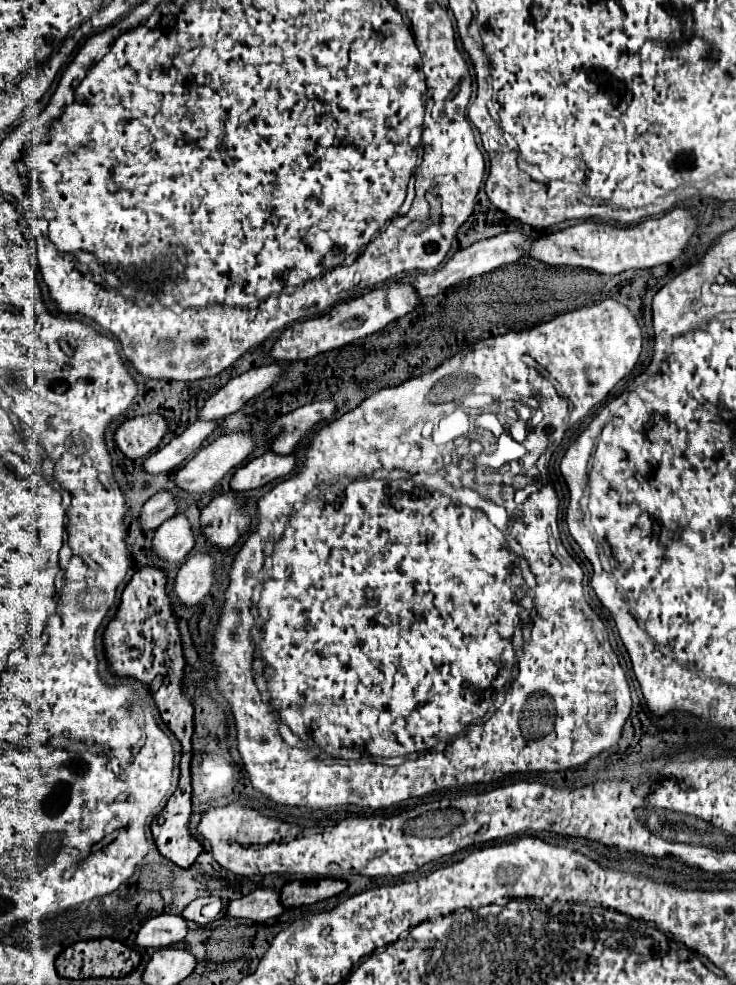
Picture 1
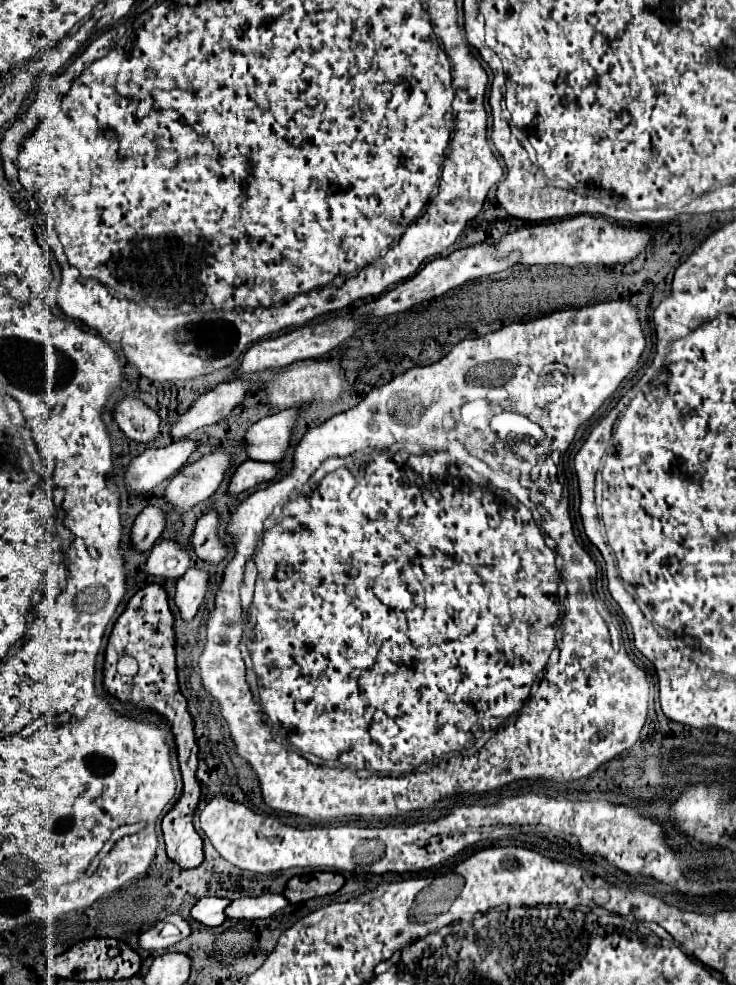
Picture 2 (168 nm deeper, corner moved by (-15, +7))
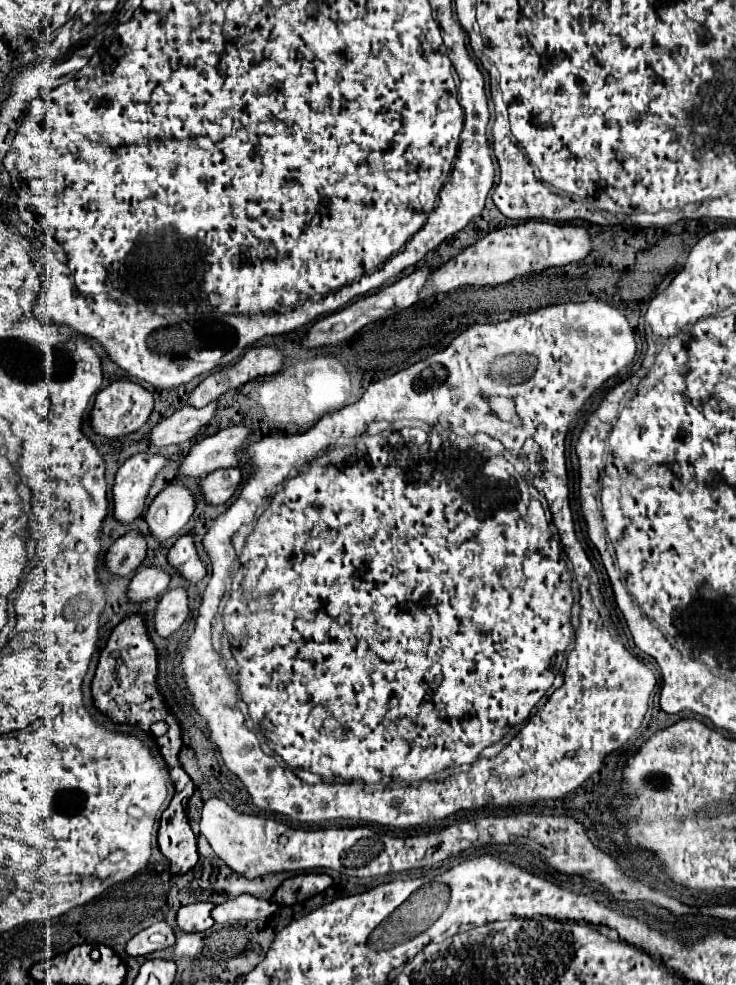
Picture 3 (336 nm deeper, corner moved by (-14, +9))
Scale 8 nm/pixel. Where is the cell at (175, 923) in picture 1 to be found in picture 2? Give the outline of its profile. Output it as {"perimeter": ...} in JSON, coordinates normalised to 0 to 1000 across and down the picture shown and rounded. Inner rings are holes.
{"perimeter":[[[231,928],[223,934],[212,936],[201,946],[196,946],[188,958],[193,964],[226,964],[234,958],[253,952],[255,948],[258,948],[258,938],[247,930]]]}

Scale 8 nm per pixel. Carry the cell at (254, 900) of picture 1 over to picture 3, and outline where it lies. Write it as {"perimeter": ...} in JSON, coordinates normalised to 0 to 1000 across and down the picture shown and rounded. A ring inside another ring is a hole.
{"perimeter":[[[341,908],[308,914],[289,922],[287,930],[292,936],[322,936],[322,934],[352,934],[368,930],[379,920],[368,914],[355,914]]]}

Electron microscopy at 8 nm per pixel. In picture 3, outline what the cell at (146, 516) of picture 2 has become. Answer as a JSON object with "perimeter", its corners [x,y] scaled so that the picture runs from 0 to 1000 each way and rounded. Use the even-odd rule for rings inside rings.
{"perimeter":[[[175,538],[159,546],[143,564],[143,575],[159,585],[181,583],[200,562],[200,544],[189,538]]]}

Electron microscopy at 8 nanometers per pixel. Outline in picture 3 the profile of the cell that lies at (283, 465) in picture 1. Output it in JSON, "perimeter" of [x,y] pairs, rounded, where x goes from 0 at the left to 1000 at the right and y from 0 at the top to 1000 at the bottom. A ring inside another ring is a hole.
{"perimeter":[[[327,475],[292,477],[273,485],[273,497],[284,512],[306,512],[327,491]]]}

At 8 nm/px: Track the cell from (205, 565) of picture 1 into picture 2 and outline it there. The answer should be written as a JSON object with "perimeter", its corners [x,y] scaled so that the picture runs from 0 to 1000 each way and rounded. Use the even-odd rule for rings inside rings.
{"perimeter":[[[258,577],[242,591],[239,591],[239,603],[236,611],[242,615],[242,621],[247,629],[261,629],[269,621],[269,615],[277,609],[283,595],[283,583],[272,577]]]}

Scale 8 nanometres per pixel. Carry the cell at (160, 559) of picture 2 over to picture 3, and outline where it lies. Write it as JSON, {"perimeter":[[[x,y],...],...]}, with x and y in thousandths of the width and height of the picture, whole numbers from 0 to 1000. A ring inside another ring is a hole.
{"perimeter":[[[194,573],[183,581],[175,593],[175,609],[183,613],[194,613],[202,607],[213,607],[227,599],[230,591],[232,591],[232,585],[227,579],[211,577],[208,573]]]}

